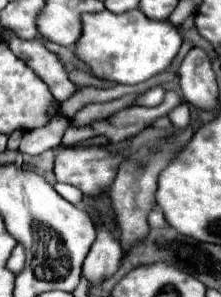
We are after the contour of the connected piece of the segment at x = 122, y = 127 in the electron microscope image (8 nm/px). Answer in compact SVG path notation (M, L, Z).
M166 92L166 98L160 106L154 108L146 108L146 106L130 106L126 110L120 110L116 114L112 114L110 118L104 120L94 120L88 126L74 126L72 122L68 124L62 144L64 146L72 146L76 142L82 140L90 140L96 136L104 136L110 140L110 144L122 144L126 140L130 140L132 136L136 136L136 132L140 132L144 126L152 124L156 118L168 114L170 110L174 110L180 104L180 98L176 92Z

